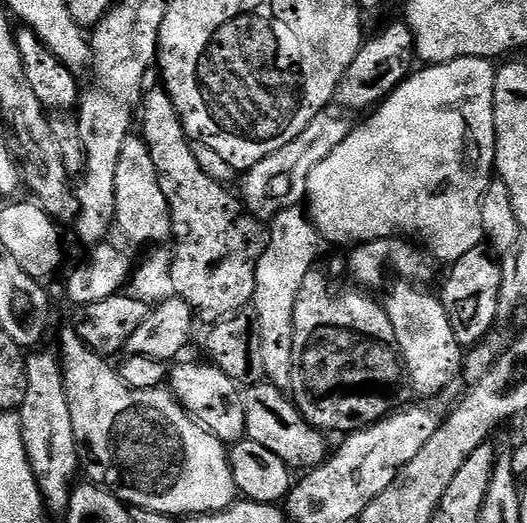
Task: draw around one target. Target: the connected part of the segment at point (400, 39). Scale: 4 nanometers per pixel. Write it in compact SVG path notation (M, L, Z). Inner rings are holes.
M405 22L390 24L387 28L380 29L378 36L372 37L371 40L369 37L356 54L356 58L352 58L352 66L344 70L344 78L340 78L338 88L334 91L333 103L339 104L342 107L338 107L339 109L350 114L373 110L387 96L391 96L398 85L403 84L407 76L411 75L415 64L414 35L410 25Z

